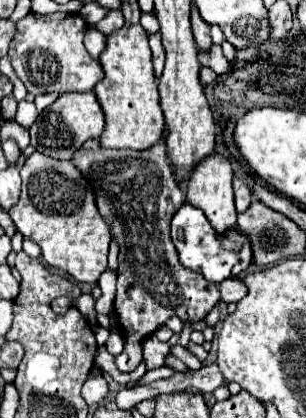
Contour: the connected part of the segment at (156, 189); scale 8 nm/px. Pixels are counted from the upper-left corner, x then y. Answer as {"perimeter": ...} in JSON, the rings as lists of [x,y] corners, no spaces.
{"perimeter":[[[90,139],[72,161],[90,179],[98,211],[120,243],[114,313],[124,337],[124,351],[116,357],[116,365],[120,371],[132,373],[142,361],[142,341],[148,335],[160,329],[172,315],[182,321],[202,321],[220,301],[220,291],[218,285],[180,263],[170,239],[170,221],[184,205],[186,195],[172,177],[162,141],[144,151],[130,151],[106,149],[98,139]]]}

